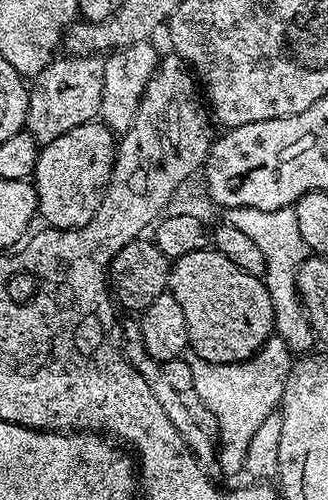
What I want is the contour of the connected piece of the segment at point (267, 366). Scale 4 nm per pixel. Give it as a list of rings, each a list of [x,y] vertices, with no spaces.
[[[273,334],[251,358],[241,362],[213,364],[188,350],[183,359],[193,371],[192,393],[199,404],[213,414],[219,437],[217,466],[227,476],[240,474],[246,467],[249,443],[267,416],[282,403],[285,380],[291,370],[293,354],[279,335]]]

